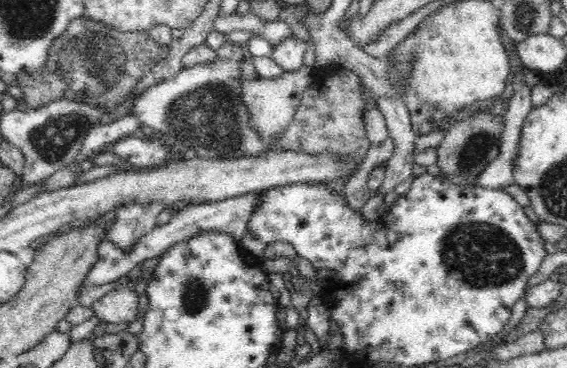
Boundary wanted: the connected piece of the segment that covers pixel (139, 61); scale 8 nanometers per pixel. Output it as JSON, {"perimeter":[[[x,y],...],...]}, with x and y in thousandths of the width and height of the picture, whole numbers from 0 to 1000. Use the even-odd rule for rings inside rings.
{"perimeter":[[[146,46],[122,65],[118,84],[93,111],[93,122],[86,128],[86,160],[79,166],[79,177],[72,177],[72,190],[32,201],[28,217],[41,247],[41,274],[51,293],[67,293],[97,272],[129,272],[198,304],[235,253],[259,193],[266,193],[275,171],[295,155],[298,136],[296,122],[280,122],[270,111],[261,84],[217,90],[192,68]]]}

